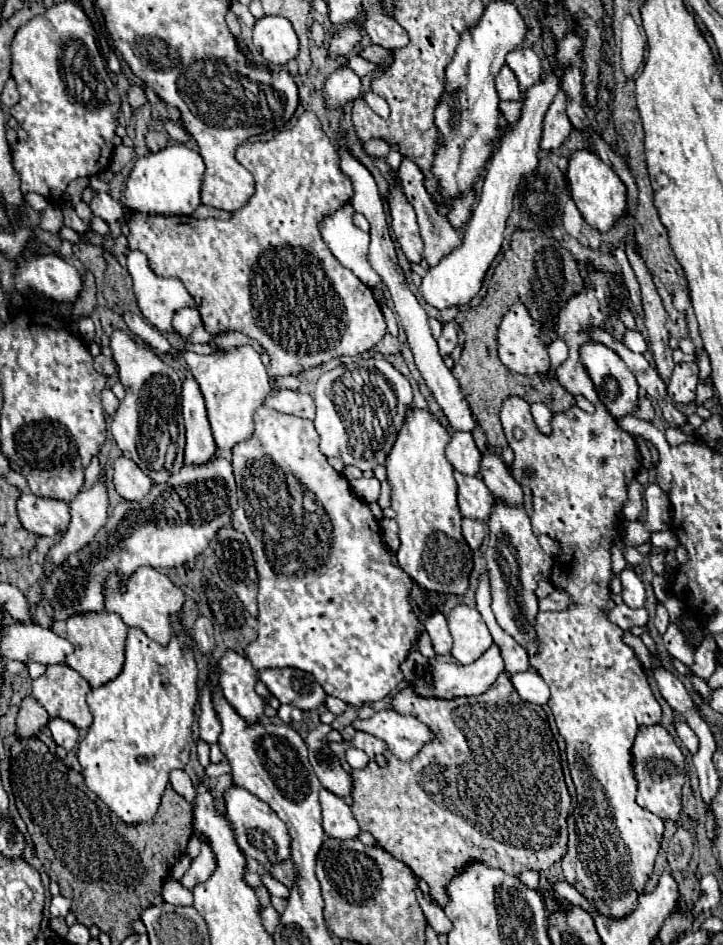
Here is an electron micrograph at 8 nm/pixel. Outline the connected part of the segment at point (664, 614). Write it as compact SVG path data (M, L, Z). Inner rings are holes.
M658 605L654 625L656 625L656 629L658 629L658 633L660 633L660 635L664 635L664 631L666 631L666 627L668 627L668 623L670 623L670 619L668 619L668 611L666 611L666 607L664 607L664 605Z

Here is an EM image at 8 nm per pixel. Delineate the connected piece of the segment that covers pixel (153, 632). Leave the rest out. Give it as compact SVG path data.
M140 567L136 573L132 573L128 579L126 593L118 591L118 577L108 579L106 611L118 613L128 627L142 629L150 639L154 639L160 645L170 643L170 639L172 639L170 617L172 615L182 617L182 607L184 607L184 591L176 583L172 583L168 575L156 571L154 567Z

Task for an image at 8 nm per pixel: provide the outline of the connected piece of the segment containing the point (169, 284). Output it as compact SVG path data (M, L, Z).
M130 251L128 253L128 271L132 275L134 281L134 295L138 301L138 307L142 309L142 315L154 325L158 327L162 333L174 333L172 327L172 317L176 311L184 309L184 307L194 307L194 299L190 297L190 293L186 291L186 287L182 285L182 281L178 279L164 279L158 277L150 265L148 265L148 257L142 251Z

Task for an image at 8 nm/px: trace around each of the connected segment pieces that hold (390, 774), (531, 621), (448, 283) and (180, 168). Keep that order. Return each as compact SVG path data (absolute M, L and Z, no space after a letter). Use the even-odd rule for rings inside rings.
M502 673L486 693L476 697L422 697L412 687L404 687L392 697L390 705L400 715L412 715L426 723L434 733L434 739L426 743L412 761L398 761L382 739L368 733L356 733L352 741L330 743L330 749L354 779L352 813L360 829L372 833L390 855L406 863L416 877L424 879L430 885L430 897L436 905L444 907L450 901L446 893L448 883L476 861L502 869L508 875L520 875L526 869L548 871L566 855L570 795L562 775L560 749L548 727L546 711L518 697L508 673ZM458 727L472 729L472 751ZM350 747L366 751L370 759L384 755L386 765L380 767L372 759L364 769L352 769L346 763L346 751Z
M496 501L494 513L490 515L490 537L488 547L484 551L488 577L490 577L490 595L492 595L492 611L496 615L498 625L516 639L516 643L526 649L532 657L540 651L538 635L536 635L536 615L538 615L538 597L536 587L540 579L548 579L552 573L554 559L544 553L536 535L532 533L530 519L524 507L510 507L502 501Z
M550 73L546 79L542 79L538 85L526 91L524 111L522 111L520 121L512 125L502 145L492 155L488 173L484 177L480 201L474 207L472 219L468 221L464 229L462 247L454 249L454 253L450 253L450 257L444 257L436 267L428 269L426 277L422 279L420 293L426 299L426 303L430 303L432 307L446 309L454 305L464 305L464 303L470 303L470 299L476 297L476 293L480 291L478 287L482 287L484 275L500 251L506 219L510 215L510 205L518 189L518 183L526 173L532 173L538 165L538 151L540 151L538 143L542 137L542 119L550 101L560 91L558 81L560 81L560 73Z
M180 143L168 145L166 149L140 157L134 163L126 181L124 205L132 211L150 215L192 215L192 211L200 205L202 175L204 161L198 151Z

